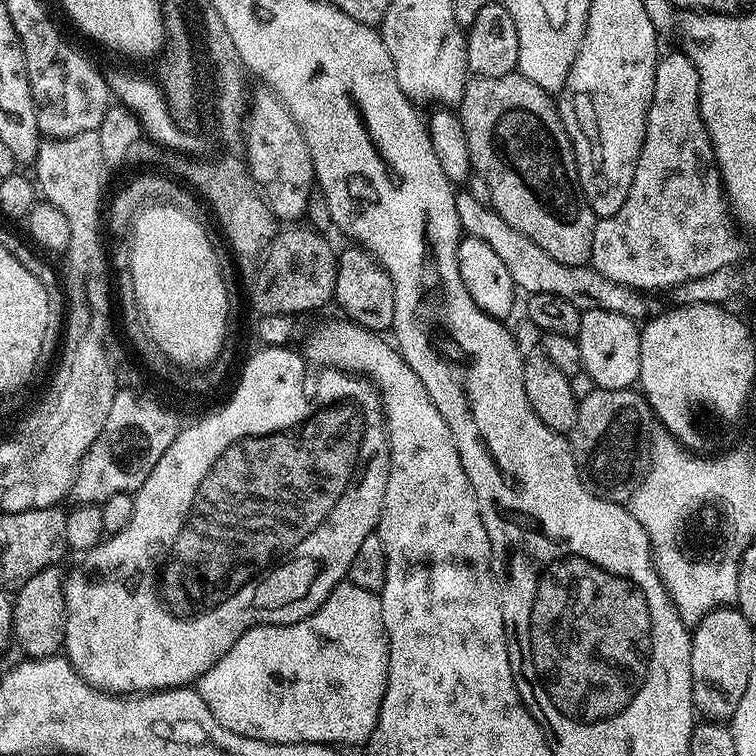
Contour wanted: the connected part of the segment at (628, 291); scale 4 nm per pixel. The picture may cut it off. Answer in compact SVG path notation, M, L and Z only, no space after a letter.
M457 191L456 209L461 229L467 235L486 242L486 246L490 246L490 250L498 254L498 259L506 265L506 270L510 270L510 278L514 278L521 293L558 294L558 298L566 298L566 302L570 302L578 309L601 308L614 314L622 314L637 322L647 321L653 315L654 307L652 308L652 300L648 297L651 295L614 282L591 266L566 266L558 262L558 258L550 258L550 254L546 254L546 250L538 246L538 242L530 242L530 238L526 238L526 234L521 234L519 230L514 230L514 226L510 226L491 203L478 202L472 197L471 192Z

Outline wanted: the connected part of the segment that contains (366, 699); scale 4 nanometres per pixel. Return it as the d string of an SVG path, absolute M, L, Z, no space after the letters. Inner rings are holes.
M350 582L339 584L326 598L326 602L320 604L320 609L314 614L307 616L305 620L299 620L293 624L260 624L257 628L246 630L230 650L206 674L202 674L198 681L198 691L202 702L210 706L210 714L218 718L226 730L234 730L234 734L242 734L246 738L265 740L275 744L297 744L298 742L314 742L315 744L367 744L370 734L380 717L382 698L386 694L388 685L388 635L384 633L382 622L382 610L380 609L380 598L377 593L370 590L362 590L360 586L354 586Z

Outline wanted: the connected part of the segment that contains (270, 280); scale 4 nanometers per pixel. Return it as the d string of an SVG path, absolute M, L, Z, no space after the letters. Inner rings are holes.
M294 226L292 230L284 229L277 233L274 240L272 241L270 247L268 247L265 256L263 257L261 266L262 268L259 270L254 284L252 286L252 304L258 310L257 313L259 315L291 315L298 316L300 312L308 312L310 310L316 310L318 308L324 307L327 303L330 304L333 301L336 293L337 286L337 262L339 260L339 255L337 249L334 250L333 246L320 234L312 231L306 230L304 228L296 228L300 226Z

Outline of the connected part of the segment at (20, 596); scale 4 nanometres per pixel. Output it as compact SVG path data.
M53 566L38 570L34 578L26 581L22 587L15 589L12 602L12 634L14 644L24 651L25 657L41 660L47 656L57 655L64 642L64 619L66 602L64 601L65 573Z

